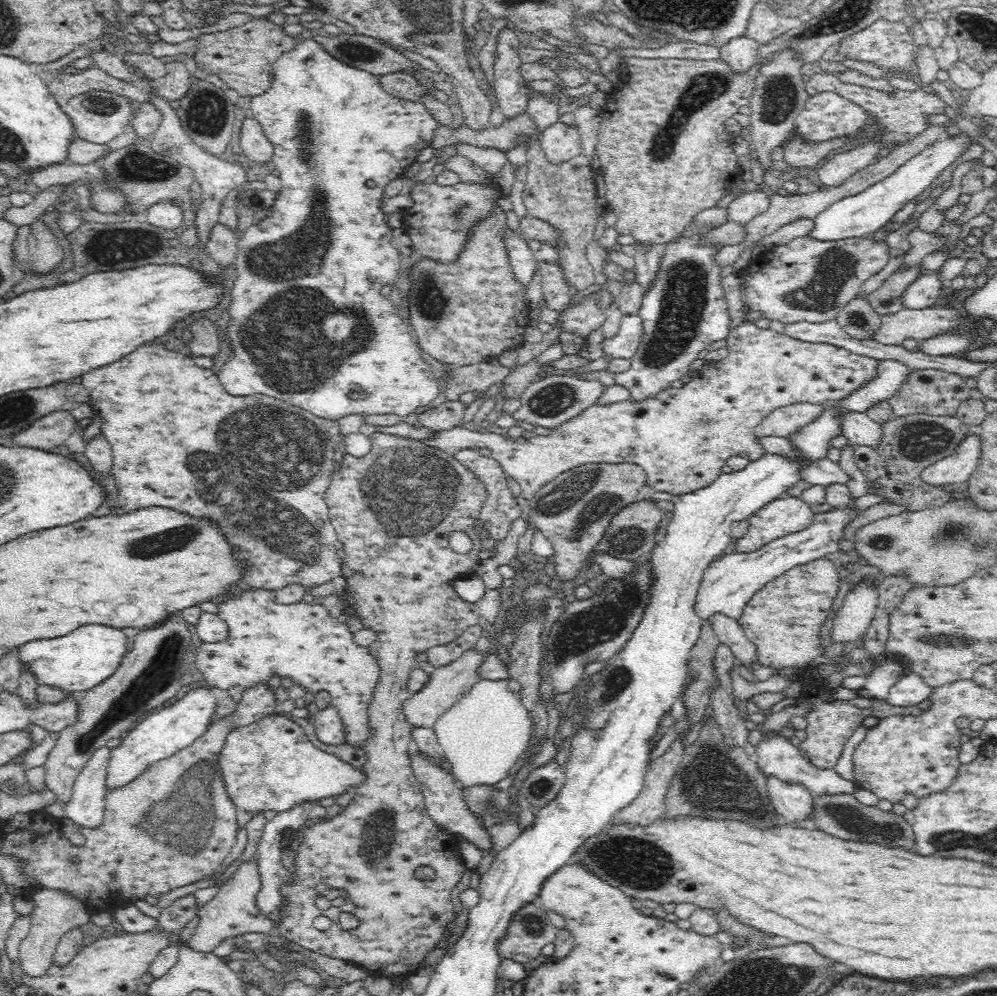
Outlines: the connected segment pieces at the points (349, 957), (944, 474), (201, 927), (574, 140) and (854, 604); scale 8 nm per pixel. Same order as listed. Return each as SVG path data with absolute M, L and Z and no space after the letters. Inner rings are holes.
M378 432L378 434L369 436L369 441L372 442L372 446L370 446L369 451L364 451L364 480L358 482L356 478L340 476L342 464L338 464L338 471L332 472L330 485L325 491L325 502L329 512L329 520L335 530L335 536L338 539L338 544L336 545L338 561L341 562L342 576L346 576L346 589L344 594L346 598L344 599L349 606L354 606L352 610L356 610L356 614L360 616L362 624L366 628L372 628L372 631L378 633L378 639L369 647L369 651L373 653L379 666L378 682L376 682L376 686L374 686L374 694L372 694L369 704L369 723L372 734L370 738L360 746L366 754L366 764L364 764L363 768L366 780L356 788L356 796L350 796L350 804L346 804L346 807L342 808L342 812L338 811L338 816L330 816L330 822L328 822L328 824L336 830L336 858L330 858L330 854L328 854L328 856L326 856L326 854L316 854L316 858L298 858L297 846L302 846L302 840L295 839L294 845L290 850L289 859L290 862L294 864L294 868L297 869L296 874L298 874L298 876L296 876L296 882L298 882L298 884L294 884L292 888L290 888L290 884L288 884L288 888L286 888L288 892L286 892L285 909L281 922L277 924L277 928L282 936L300 944L301 947L307 951L317 952L322 955L328 954L329 957L338 958L367 969L374 977L383 977L392 980L396 975L405 979L406 976L414 974L416 970L418 970L418 967L422 966L427 952L434 949L438 943L442 942L442 936L446 934L445 928L448 924L457 918L456 910L452 907L446 910L440 910L440 908L426 908L426 904L428 904L432 898L436 898L434 882L426 882L426 880L418 878L418 876L422 876L422 870L420 870L420 868L426 866L426 860L428 860L428 858L430 858L430 866L428 866L428 868L434 872L434 858L436 858L436 852L430 850L430 840L436 840L436 836L440 836L442 832L452 840L452 846L457 845L458 839L456 836L450 835L449 831L440 828L436 823L430 820L431 811L426 808L426 804L424 804L424 794L422 794L420 784L416 780L416 776L411 767L410 753L412 744L410 742L410 724L406 720L402 710L404 700L412 696L412 693L404 691L406 690L408 672L410 672L410 668L412 668L414 664L418 664L418 661L422 659L421 653L432 645L444 645L447 644L447 642L454 641L456 637L461 636L461 634L465 632L466 628L478 629L478 622L480 619L478 611L475 610L473 604L466 603L463 599L456 596L456 593L454 593L452 587L450 587L450 580L460 578L460 574L473 572L472 569L475 568L477 562L472 558L465 559L460 552L454 552L450 547L448 537L453 532L466 532L470 528L475 528L478 531L480 530L480 510L482 510L482 504L486 502L486 496L488 496L488 494L486 494L484 482L482 482L478 476L474 475L470 469L454 459L450 453L434 447L428 447L419 439L406 439L397 435ZM338 906L340 906L340 912L350 912L350 914L354 914L356 918L354 918L354 920L348 920L346 924L350 924L350 928L348 928L348 930L342 930L338 940L332 940L332 948L330 948L328 952L322 952L322 948L326 948L326 922L328 922L328 924L336 924L336 920L330 920L330 918L328 918L328 910L330 910L330 908L338 908Z
M969 434L954 448L950 456L930 464L928 468L924 466L920 478L934 486L966 482L978 466L978 456L980 456L980 439L978 435Z
M244 862L244 864L240 864L238 868L236 868L236 872L232 874L232 878L230 880L226 880L222 886L218 886L216 888L216 894L214 894L214 898L210 900L210 902L206 902L206 904L202 904L202 908L200 908L200 920L198 920L198 924L196 924L196 928L190 928L190 946L194 950L204 950L205 952L213 952L215 948L223 941L224 939L233 939L237 935L241 935L243 933L265 933L265 934L272 934L272 931L275 929L276 932L276 927L272 924L271 920L267 917L267 915L264 915L258 911L258 907L256 907L256 903L254 903L254 894L258 892L258 886L260 886L260 882L258 882L258 872L256 872L256 866L252 864L252 862Z
M561 121L539 131L538 143L549 164L560 164L582 155L582 142L579 130L574 125Z
M862 580L846 594L845 601L835 612L834 627L831 632L832 642L855 644L867 634L867 627L874 618L876 608L876 589L869 584L869 580Z

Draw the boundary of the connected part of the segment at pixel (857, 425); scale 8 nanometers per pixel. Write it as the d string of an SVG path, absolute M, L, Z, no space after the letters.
M849 412L841 416L841 434L854 445L876 448L882 440L882 427L866 412Z

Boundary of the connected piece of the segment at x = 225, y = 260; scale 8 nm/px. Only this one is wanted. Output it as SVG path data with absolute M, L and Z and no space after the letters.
M219 224L215 225L208 234L204 252L206 252L207 258L210 258L212 262L216 262L216 266L228 271L229 268L224 268L224 266L230 266L230 262L235 258L236 236L233 232L221 228Z

